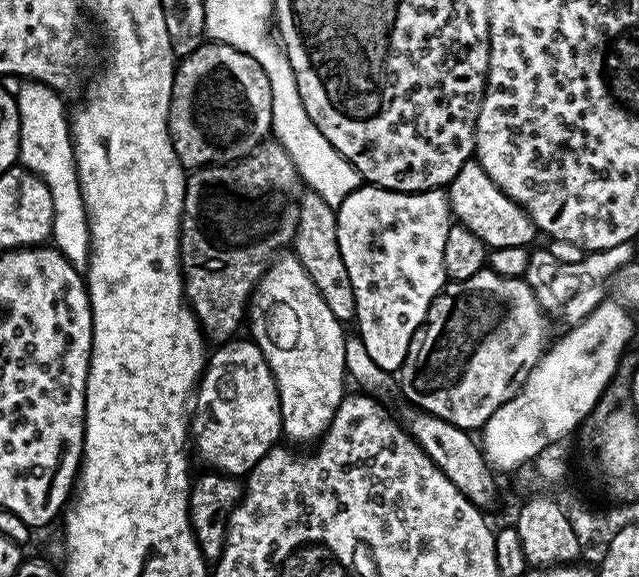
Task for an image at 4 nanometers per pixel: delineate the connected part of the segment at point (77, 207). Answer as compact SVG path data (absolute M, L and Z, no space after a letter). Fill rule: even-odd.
M38 80L19 83L16 99L18 101L18 160L21 167L36 174L48 186L52 194L52 237L53 247L72 262L72 266L82 270L90 263L90 227L86 217L84 198L78 181L74 139L70 137L71 117L64 105L63 97L48 85Z

